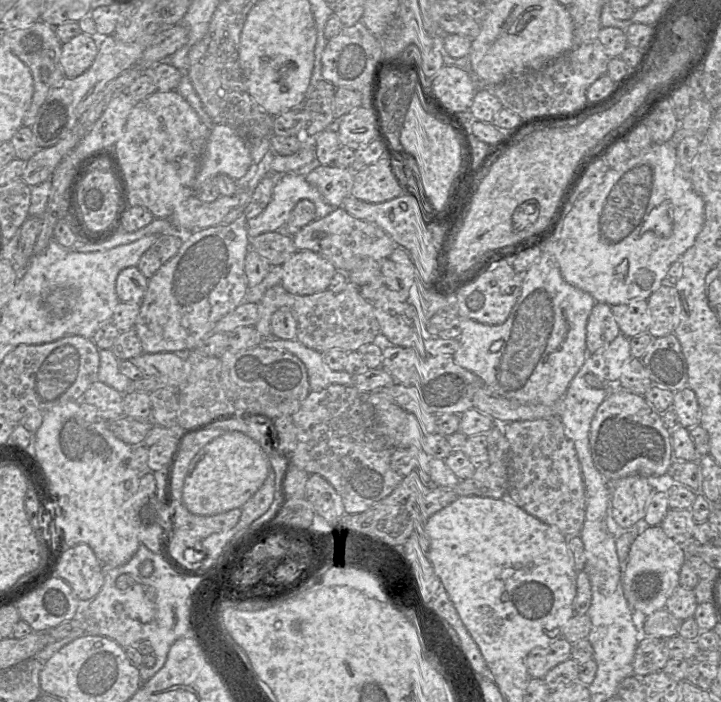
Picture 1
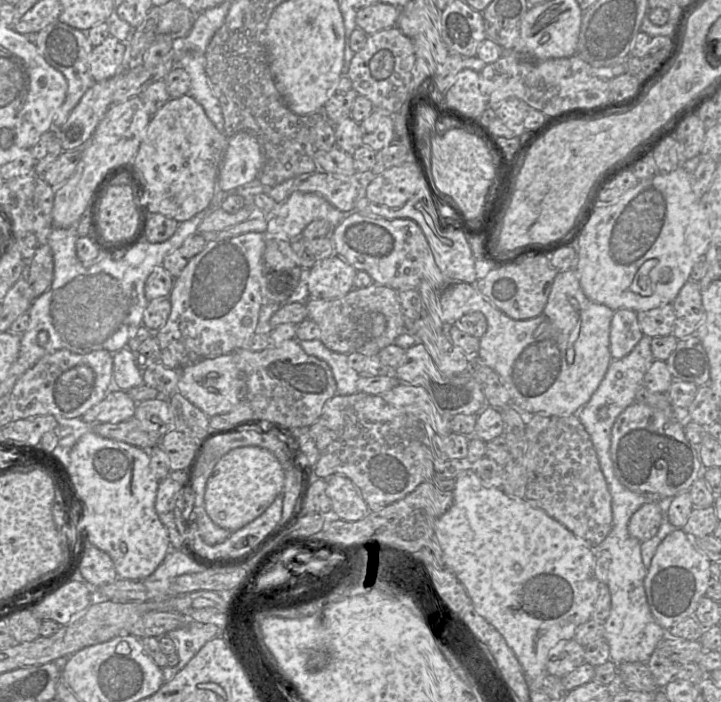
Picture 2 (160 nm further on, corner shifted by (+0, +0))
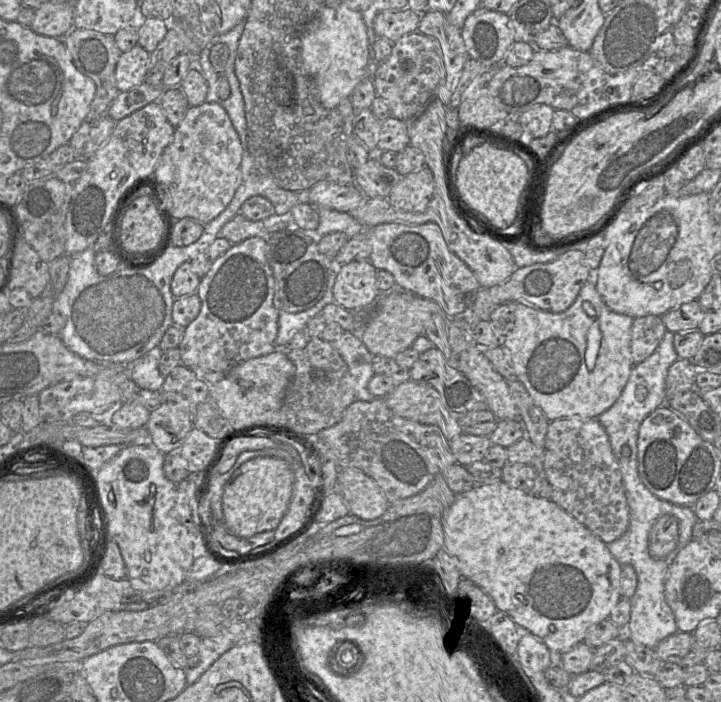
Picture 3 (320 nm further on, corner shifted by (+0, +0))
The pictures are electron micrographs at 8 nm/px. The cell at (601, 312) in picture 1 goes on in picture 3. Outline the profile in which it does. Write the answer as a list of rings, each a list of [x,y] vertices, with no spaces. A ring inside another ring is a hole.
[[[659,316],[634,318],[631,331],[631,355],[634,365],[650,357],[667,332]]]

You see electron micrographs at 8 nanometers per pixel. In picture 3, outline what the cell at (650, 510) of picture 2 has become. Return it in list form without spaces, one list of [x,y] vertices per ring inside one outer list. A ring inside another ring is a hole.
[[[672,515],[659,517],[649,535],[649,550],[656,559],[666,559],[678,547],[679,524]]]

